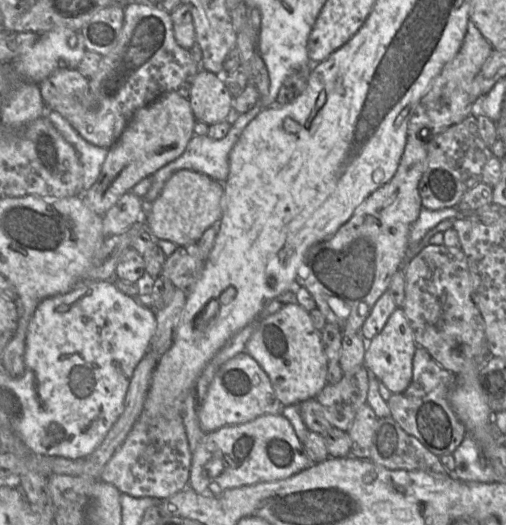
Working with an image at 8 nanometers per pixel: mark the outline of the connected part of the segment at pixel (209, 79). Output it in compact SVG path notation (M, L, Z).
M200 69L190 91L190 105L195 119L209 126L235 116L233 99L224 81L207 70Z

